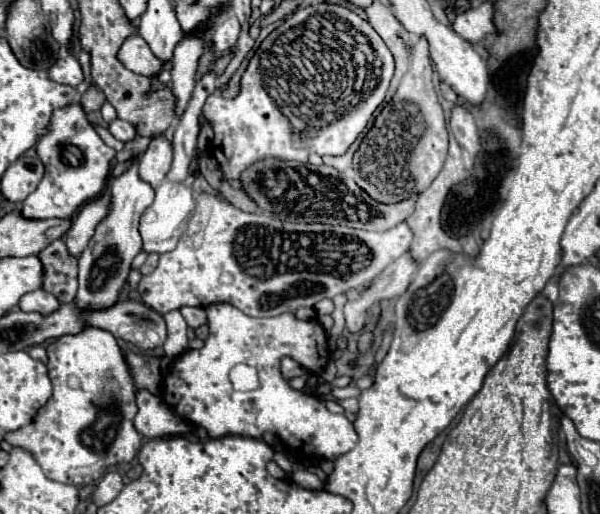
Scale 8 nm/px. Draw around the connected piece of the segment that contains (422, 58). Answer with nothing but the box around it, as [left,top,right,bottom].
[354,38,448,204]

